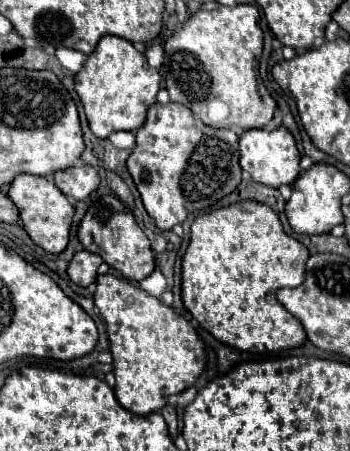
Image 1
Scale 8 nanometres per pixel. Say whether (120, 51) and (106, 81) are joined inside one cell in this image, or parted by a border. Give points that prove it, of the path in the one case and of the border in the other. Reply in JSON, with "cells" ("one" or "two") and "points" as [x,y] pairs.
{"cells":"one","points":[[115,71]]}

